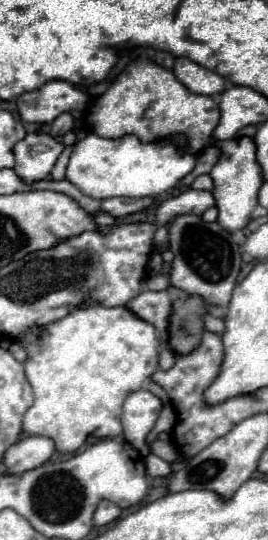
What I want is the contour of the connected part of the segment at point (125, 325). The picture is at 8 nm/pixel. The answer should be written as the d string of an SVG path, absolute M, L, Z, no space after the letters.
M96 304L76 308L50 326L30 328L20 342L28 352L28 358L22 362L24 374L34 390L34 404L24 414L24 432L52 438L58 452L76 452L94 432L98 438L120 436L120 414L126 396L140 390L158 368L158 336L154 326L136 318L124 306L100 308Z

